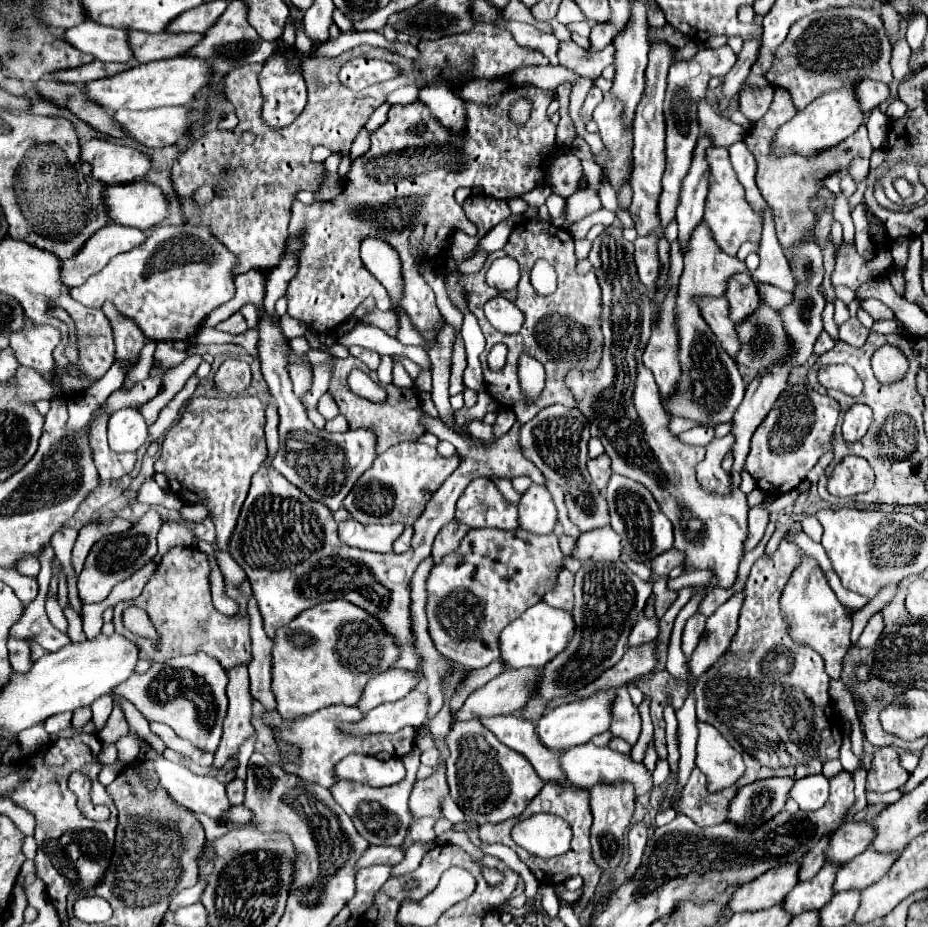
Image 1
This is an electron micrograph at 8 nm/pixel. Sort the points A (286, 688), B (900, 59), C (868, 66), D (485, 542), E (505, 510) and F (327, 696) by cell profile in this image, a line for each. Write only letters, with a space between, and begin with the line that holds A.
A F
B
C
D
E

